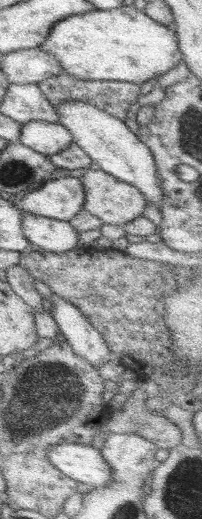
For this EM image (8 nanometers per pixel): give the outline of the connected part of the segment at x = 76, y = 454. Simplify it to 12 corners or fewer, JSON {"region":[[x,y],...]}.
{"region":[[57,443],[45,459],[81,489],[107,486],[109,467],[91,446]]}

